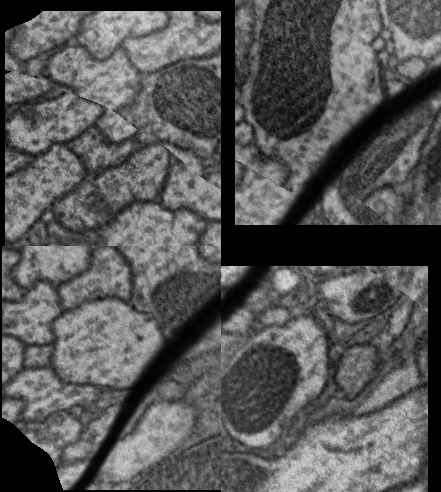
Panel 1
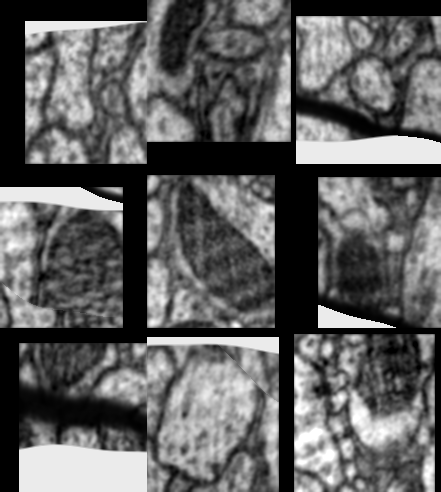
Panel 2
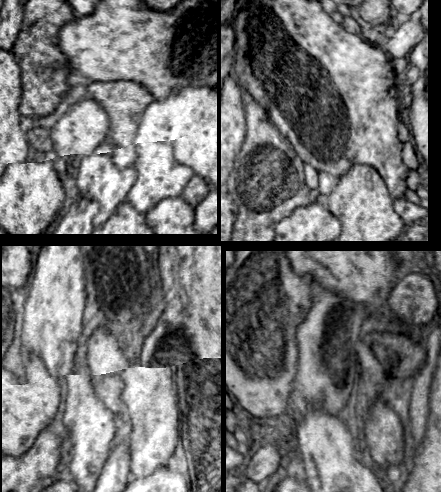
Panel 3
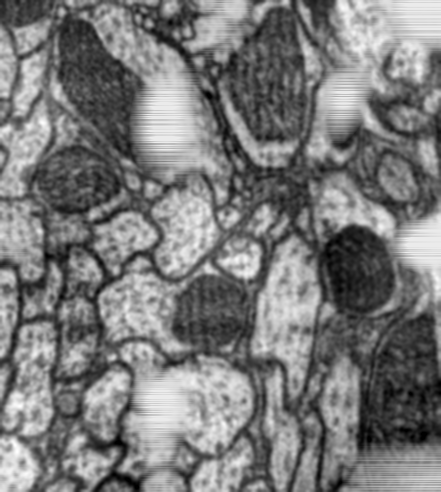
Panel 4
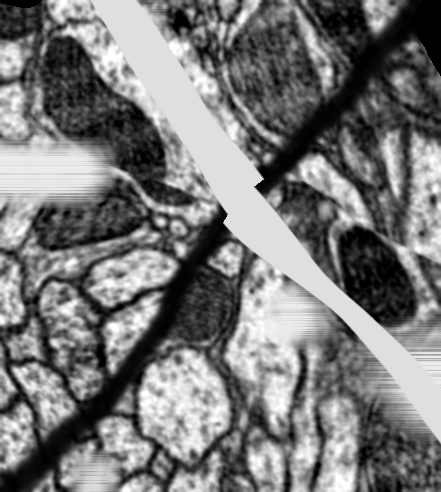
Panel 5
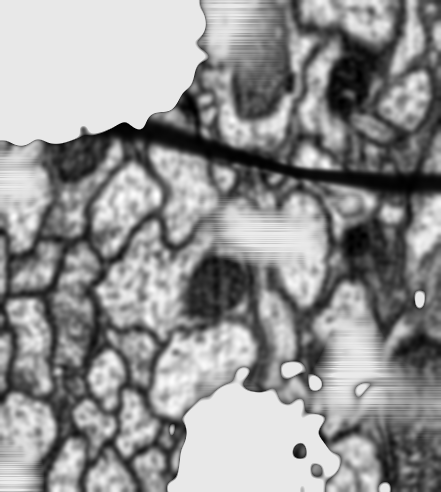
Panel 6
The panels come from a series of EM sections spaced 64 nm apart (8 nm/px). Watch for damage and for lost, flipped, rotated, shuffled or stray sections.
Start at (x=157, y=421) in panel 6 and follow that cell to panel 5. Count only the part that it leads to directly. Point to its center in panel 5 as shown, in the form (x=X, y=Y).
(x=124, y=450)

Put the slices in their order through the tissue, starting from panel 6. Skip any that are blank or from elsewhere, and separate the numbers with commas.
6, 2, 3, 4, 1, 5

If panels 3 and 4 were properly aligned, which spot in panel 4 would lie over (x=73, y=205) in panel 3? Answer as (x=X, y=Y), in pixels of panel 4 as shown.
(x=54, y=478)

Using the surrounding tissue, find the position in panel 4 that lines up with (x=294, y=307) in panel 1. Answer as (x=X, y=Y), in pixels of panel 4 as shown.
(x=308, y=201)

